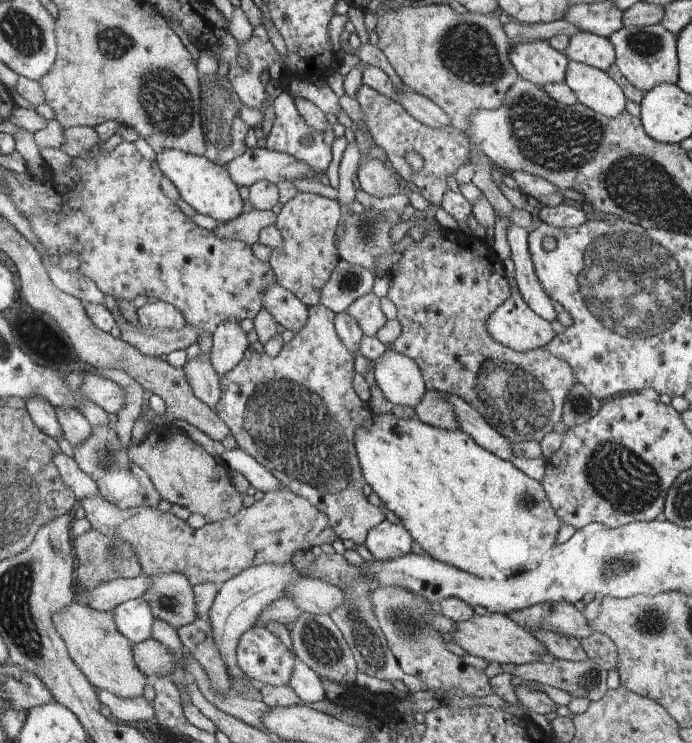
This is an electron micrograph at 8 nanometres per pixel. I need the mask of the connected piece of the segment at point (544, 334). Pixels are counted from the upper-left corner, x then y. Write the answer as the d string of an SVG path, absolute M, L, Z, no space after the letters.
M503 253L502 261L505 266L508 280L512 286L512 294L504 304L501 304L496 310L494 310L494 312L489 314L486 324L488 334L491 335L492 339L496 339L496 342L510 347L512 350L517 350L520 353L525 353L534 349L546 348L546 346L550 344L557 335L552 329L551 322L542 318L539 314L536 314L515 288L517 286L515 279L515 266L508 253Z

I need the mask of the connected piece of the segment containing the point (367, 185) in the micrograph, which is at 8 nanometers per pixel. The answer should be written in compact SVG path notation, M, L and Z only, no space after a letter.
M366 158L357 170L358 182L366 194L386 198L400 190L396 172L388 169L380 159Z

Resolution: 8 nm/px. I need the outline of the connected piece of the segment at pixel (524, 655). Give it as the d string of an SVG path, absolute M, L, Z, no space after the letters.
M487 613L475 615L467 621L456 622L452 636L458 646L474 656L479 656L487 662L499 664L512 663L523 665L540 661L547 648L540 639L537 639L528 629L512 620L507 613Z

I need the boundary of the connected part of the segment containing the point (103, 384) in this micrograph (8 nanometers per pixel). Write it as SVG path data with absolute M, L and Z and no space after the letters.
M81 372L83 382L78 390L89 401L101 406L107 413L117 414L125 403L126 392L112 379L98 374Z

